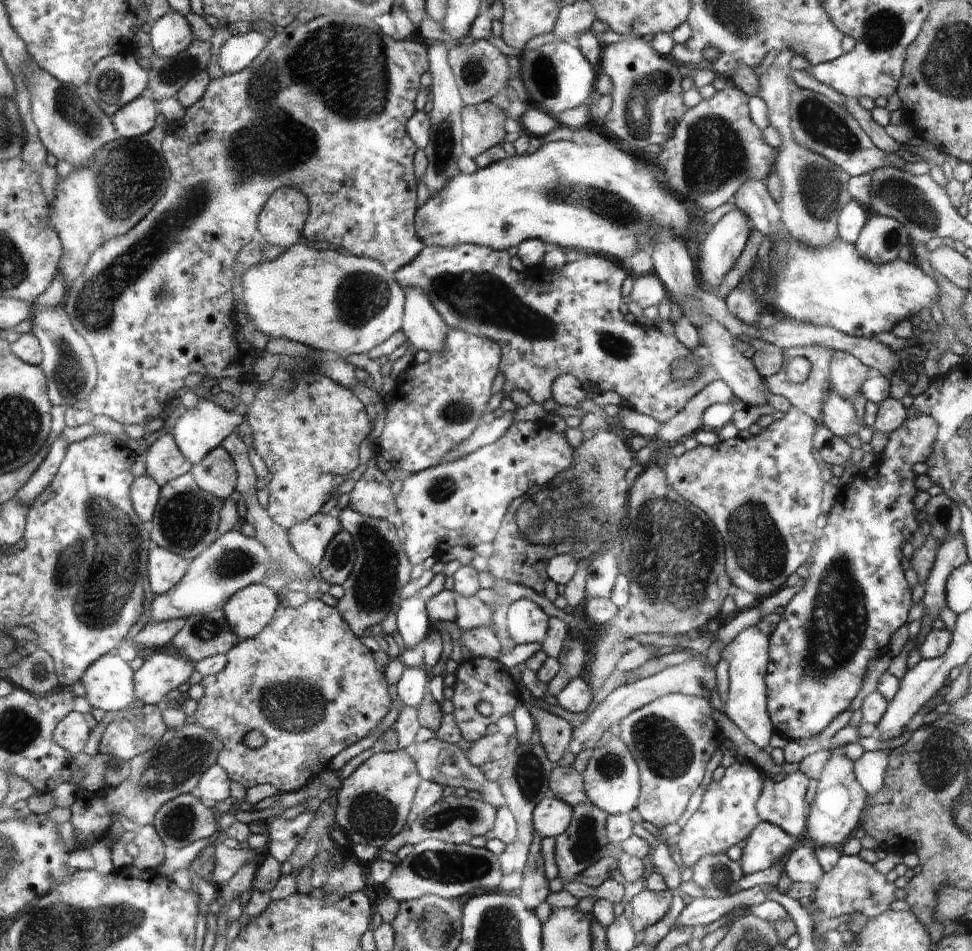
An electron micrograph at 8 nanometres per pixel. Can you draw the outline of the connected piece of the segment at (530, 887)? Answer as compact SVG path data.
M534 833L532 846L529 848L526 864L522 870L523 877L518 887L518 894L526 902L529 908L534 911L546 897L551 893L549 891L549 881L544 876L544 860L541 852L541 837Z

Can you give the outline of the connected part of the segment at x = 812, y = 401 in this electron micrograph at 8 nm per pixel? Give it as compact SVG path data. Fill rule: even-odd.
M805 346L805 347L792 347L784 350L785 364L788 364L792 358L806 358L810 362L810 372L808 372L808 378L800 384L794 384L794 382L788 382L786 380L786 374L782 368L776 375L772 375L766 378L768 382L769 392L772 394L780 394L787 398L794 407L801 409L805 412L814 422L822 423L822 404L825 402L826 395L829 394L832 387L832 381L830 380L830 367L832 366L833 350L830 348L824 348L824 346Z

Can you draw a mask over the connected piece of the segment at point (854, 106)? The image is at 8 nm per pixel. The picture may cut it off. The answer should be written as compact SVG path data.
M844 97L844 106L852 112L851 115L854 120L860 124L862 130L880 150L888 152L888 154L896 154L898 152L900 145L891 136L888 136L884 127L874 120L871 112L860 108L857 100Z

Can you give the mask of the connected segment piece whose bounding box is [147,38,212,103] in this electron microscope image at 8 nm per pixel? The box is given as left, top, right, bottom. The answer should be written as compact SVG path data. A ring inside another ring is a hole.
M198 38L192 47L174 58L162 58L154 51L150 61L150 86L147 96L157 103L179 92L200 72L207 70L212 58L212 44Z

